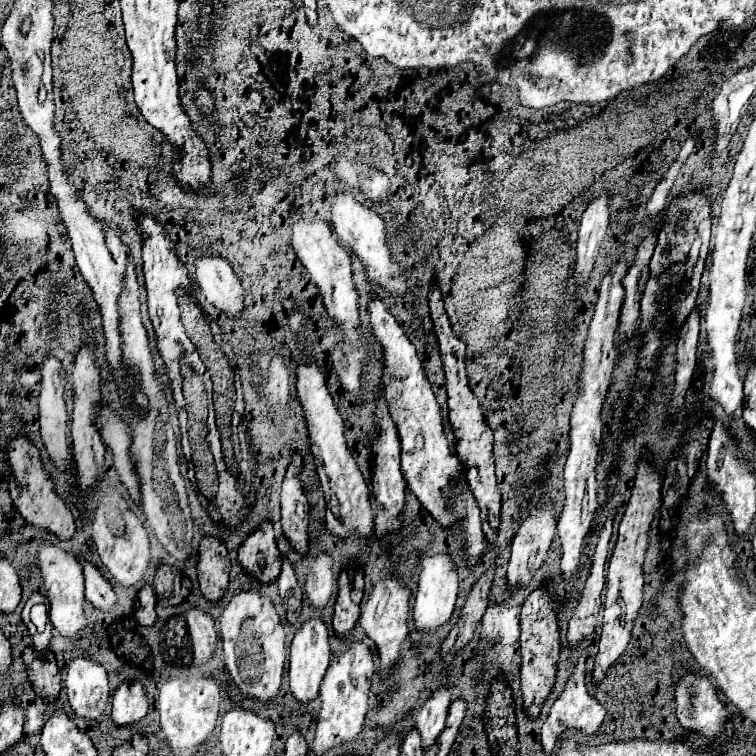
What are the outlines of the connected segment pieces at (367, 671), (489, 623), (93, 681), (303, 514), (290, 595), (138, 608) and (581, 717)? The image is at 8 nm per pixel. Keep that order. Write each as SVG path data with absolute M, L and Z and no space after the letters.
M363 641L349 643L349 649L343 653L333 653L327 673L321 681L319 699L321 699L321 711L317 717L317 733L313 741L313 751L321 755L329 747L339 745L345 739L355 739L363 727L363 719L367 715L367 697L369 687L373 679L375 667L373 667L373 653Z
M505 599L499 603L489 603L485 617L481 619L483 625L483 637L487 637L489 641L495 641L497 637L511 645L519 639L519 616L520 607L515 606L521 601L513 601L513 599Z
M75 657L67 665L67 675L63 679L63 689L67 691L71 709L85 717L97 719L105 713L109 699L107 671L101 663L85 657Z
M293 451L291 463L283 477L281 523L283 523L283 535L291 541L291 545L299 553L305 553L307 531L309 531L309 505L301 487L301 471L303 471L303 459L299 451Z
M287 555L281 557L281 573L277 577L277 587L279 587L279 595L283 599L283 605L285 605L285 611L299 611L301 609L301 601L303 601L303 593L301 593L301 587L295 579L295 573L293 573L293 565L289 561Z
M145 583L139 591L137 591L137 599L135 599L135 617L141 625L153 625L155 623L155 603L157 597L153 593L153 587L149 583Z
M583 651L581 657L579 657L579 661L577 661L577 665L575 665L575 669L573 669L573 675L567 679L567 683L565 683L561 695L555 699L555 703L553 703L553 707L549 709L549 715L547 715L545 723L543 723L541 743L543 743L543 749L545 749L547 755L555 749L555 743L557 743L557 739L559 739L559 735L561 735L563 731L567 731L567 729L581 729L581 731L587 733L587 735L595 735L597 729L599 729L599 725L601 725L601 721L603 721L603 717L605 717L605 707L603 707L603 705L595 699L595 695L591 695L589 689L587 689L585 661L587 661L587 655L585 655L585 651Z

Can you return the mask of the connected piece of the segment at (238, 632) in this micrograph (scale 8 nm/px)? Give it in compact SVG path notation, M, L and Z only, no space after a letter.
M253 581L249 589L233 593L229 603L221 613L221 641L225 653L225 665L245 697L259 699L259 703L269 703L277 697L283 665L287 657L285 631L277 615L275 605L261 591L261 581Z

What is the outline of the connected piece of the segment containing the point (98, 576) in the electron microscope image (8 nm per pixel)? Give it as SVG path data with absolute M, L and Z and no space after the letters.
M81 559L81 565L83 565L83 575L85 575L85 599L99 609L111 607L115 603L115 593L113 593L111 583L89 561Z

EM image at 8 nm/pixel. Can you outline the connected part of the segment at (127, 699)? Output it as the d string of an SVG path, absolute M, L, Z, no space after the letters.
M121 683L111 695L111 717L115 725L129 725L149 713L149 701L143 683Z

